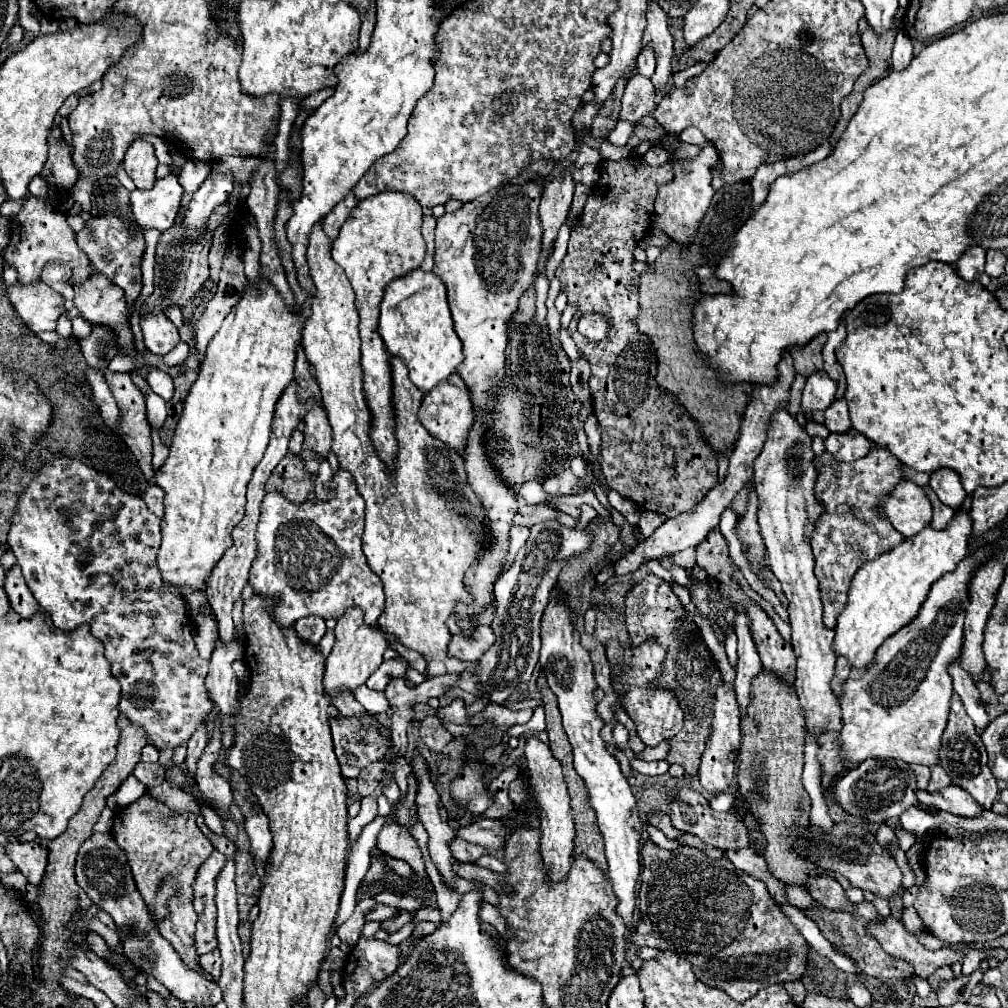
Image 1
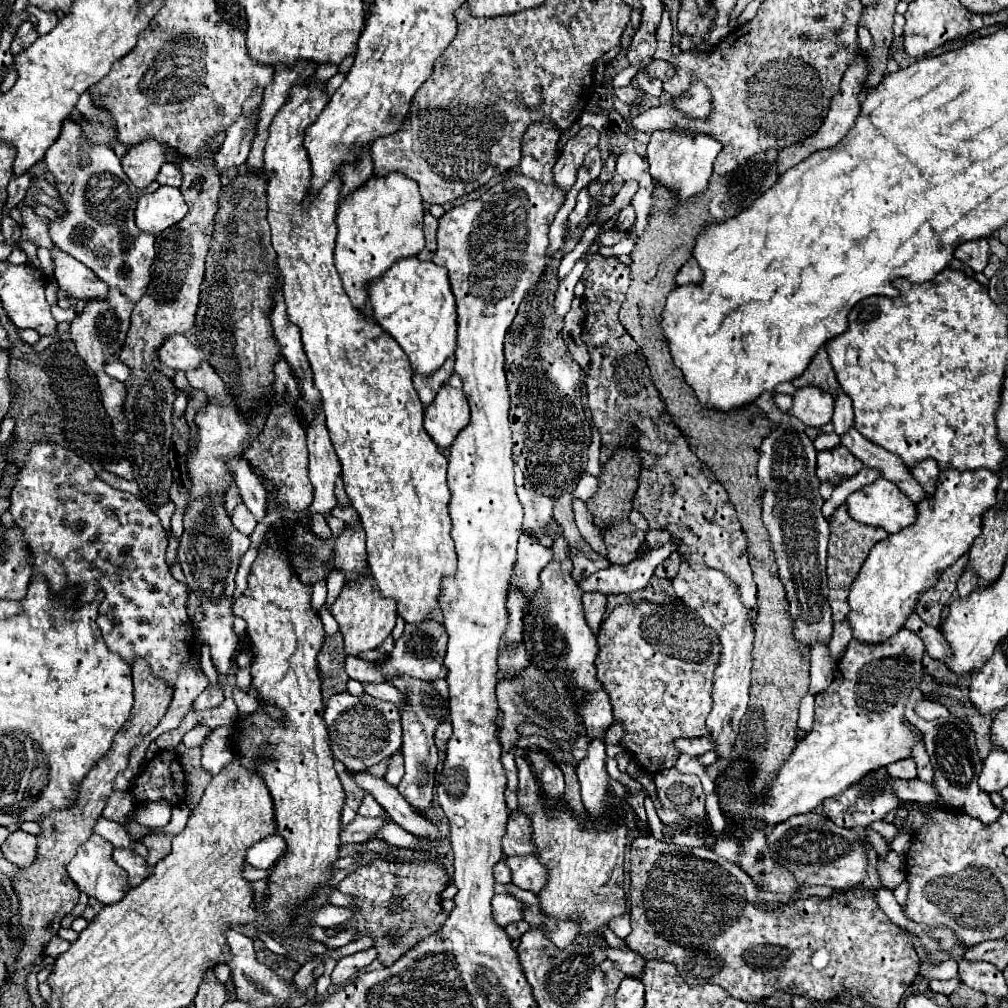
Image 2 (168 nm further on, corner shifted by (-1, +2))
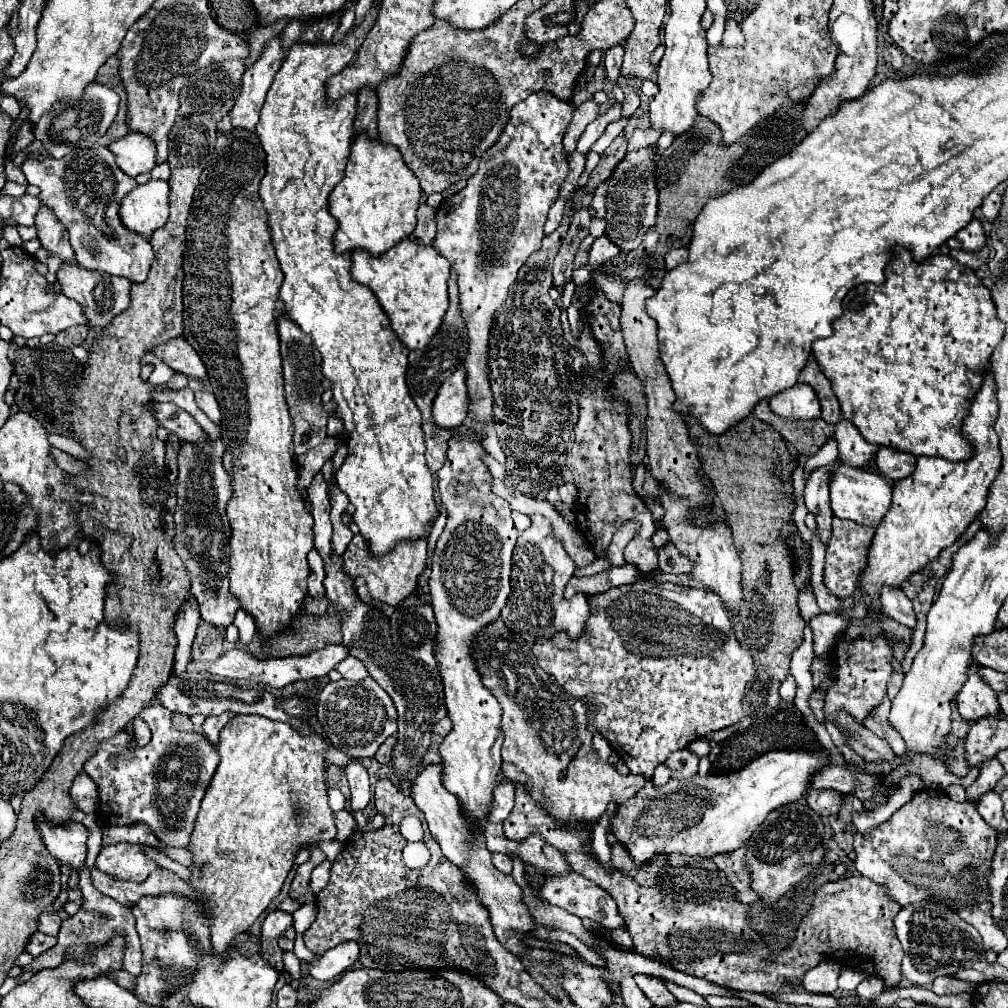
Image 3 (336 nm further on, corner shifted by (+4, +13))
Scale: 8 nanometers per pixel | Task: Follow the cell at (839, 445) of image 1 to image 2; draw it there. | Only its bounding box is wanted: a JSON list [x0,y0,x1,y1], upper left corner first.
[817,445,863,481]

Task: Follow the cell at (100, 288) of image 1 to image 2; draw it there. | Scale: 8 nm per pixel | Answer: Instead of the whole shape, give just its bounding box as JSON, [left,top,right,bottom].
[51,251,109,301]

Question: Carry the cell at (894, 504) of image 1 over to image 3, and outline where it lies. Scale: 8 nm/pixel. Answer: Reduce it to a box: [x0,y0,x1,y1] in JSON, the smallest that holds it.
[830,466,892,526]

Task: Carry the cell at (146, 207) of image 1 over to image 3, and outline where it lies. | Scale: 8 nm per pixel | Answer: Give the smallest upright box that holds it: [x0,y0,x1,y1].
[118,180,170,236]

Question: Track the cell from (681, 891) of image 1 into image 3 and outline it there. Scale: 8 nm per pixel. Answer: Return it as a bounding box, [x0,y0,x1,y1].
[504,784,904,994]

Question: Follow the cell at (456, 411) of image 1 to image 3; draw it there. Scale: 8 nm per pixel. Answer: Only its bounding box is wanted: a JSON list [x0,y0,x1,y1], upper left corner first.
[432,368,468,428]

